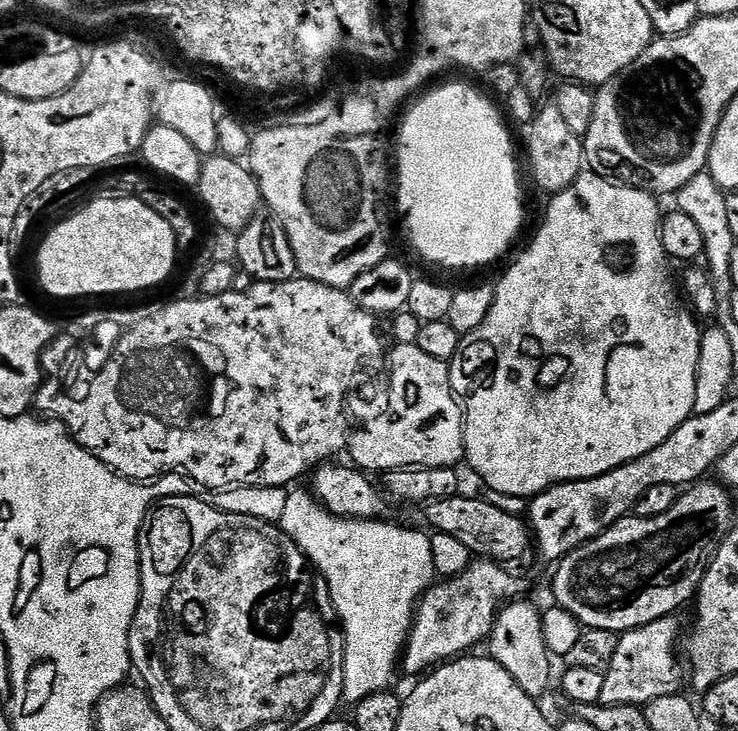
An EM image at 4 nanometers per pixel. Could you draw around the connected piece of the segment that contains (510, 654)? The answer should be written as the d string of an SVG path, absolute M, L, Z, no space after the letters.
M517 598L499 609L490 637L490 645L492 644L490 656L504 667L506 674L510 674L514 682L518 682L518 686L525 694L540 698L552 680L554 660L546 646L546 638L542 634L541 609L539 607L536 609L530 601L524 599Z

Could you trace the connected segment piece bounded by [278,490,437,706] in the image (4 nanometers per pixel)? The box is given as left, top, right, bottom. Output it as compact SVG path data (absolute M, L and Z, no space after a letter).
M311 491L288 492L286 498L286 510L282 510L282 518L279 520L280 529L292 539L300 549L303 550L308 559L316 566L316 570L321 572L326 578L328 589L332 595L332 605L336 607L336 616L344 619L342 624L342 643L344 646L344 673L342 674L342 686L344 687L343 699L349 700L349 705L355 706L362 698L370 698L370 694L387 692L393 687L392 683L396 680L396 668L401 667L404 655L404 646L408 643L408 631L412 628L412 618L416 614L416 606L420 603L421 596L432 587L434 577L437 575L434 566L434 555L431 554L432 537L427 531L415 532L412 528L399 528L396 524L384 524L383 519L378 520L350 520L347 516L336 516L332 512L327 512L323 504L312 495Z

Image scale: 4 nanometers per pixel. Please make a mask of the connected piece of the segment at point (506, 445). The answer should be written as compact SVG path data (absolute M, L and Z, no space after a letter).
M585 170L569 188L555 193L549 200L552 201L548 204L544 225L537 230L532 245L505 270L500 281L495 281L494 306L490 306L486 322L482 322L478 330L463 336L458 354L454 354L448 369L452 391L462 401L464 409L466 464L480 475L485 489L525 498L534 497L568 480L585 480L606 474L634 458L642 458L642 454L654 450L654 446L662 446L662 442L666 442L666 438L670 438L670 434L674 434L674 430L678 430L678 426L682 426L682 422L693 415L702 335L701 325L696 325L697 317L682 299L677 281L676 284L672 281L673 265L660 237L662 211L656 205L659 204L657 197L641 188L629 188Z

